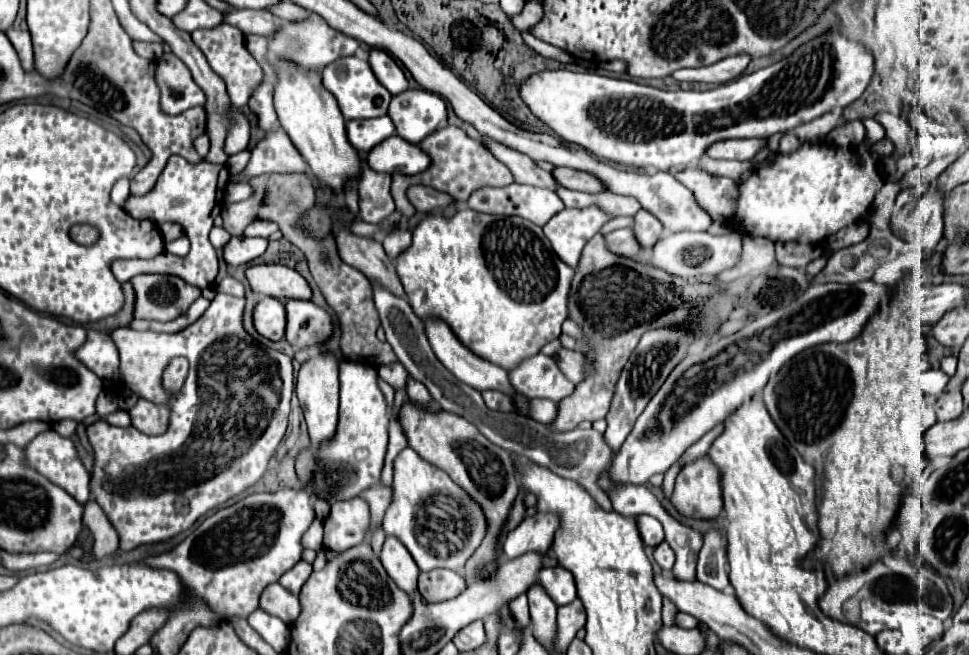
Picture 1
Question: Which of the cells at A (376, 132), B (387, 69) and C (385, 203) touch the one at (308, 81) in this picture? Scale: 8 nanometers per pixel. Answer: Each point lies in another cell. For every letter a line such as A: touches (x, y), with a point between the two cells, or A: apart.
A: touches (349, 139)
B: apart
C: touches (359, 167)

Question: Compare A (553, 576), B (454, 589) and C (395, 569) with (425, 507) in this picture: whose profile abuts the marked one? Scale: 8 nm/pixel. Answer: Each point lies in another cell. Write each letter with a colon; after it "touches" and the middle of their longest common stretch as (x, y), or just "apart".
A: apart
B: touches (442, 567)
C: touches (407, 550)

